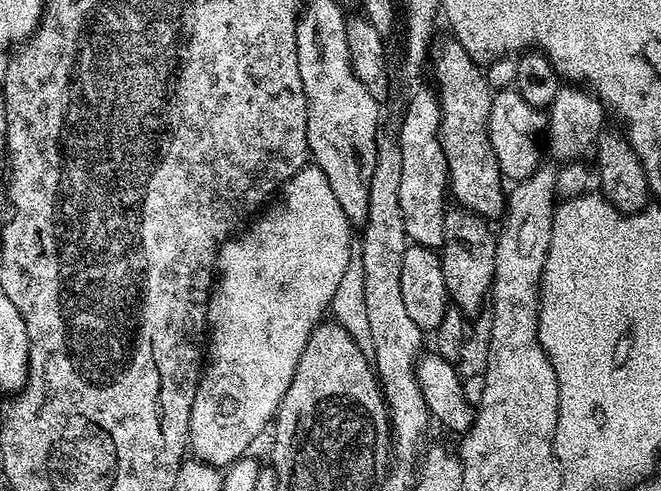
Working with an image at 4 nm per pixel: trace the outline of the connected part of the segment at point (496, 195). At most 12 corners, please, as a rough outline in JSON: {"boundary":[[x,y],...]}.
{"boundary":[[451,34],[427,59],[440,101],[447,187],[459,207],[503,217],[485,69]]}

